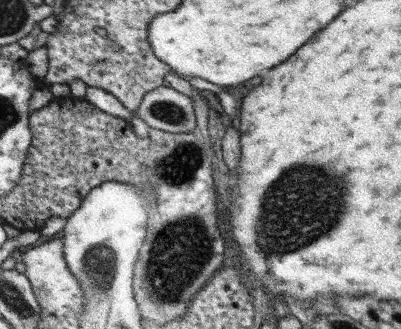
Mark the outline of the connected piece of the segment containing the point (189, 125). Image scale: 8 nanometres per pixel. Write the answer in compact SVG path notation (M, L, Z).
M168 85L147 92L136 114L149 127L164 132L192 133L197 127L192 99Z

